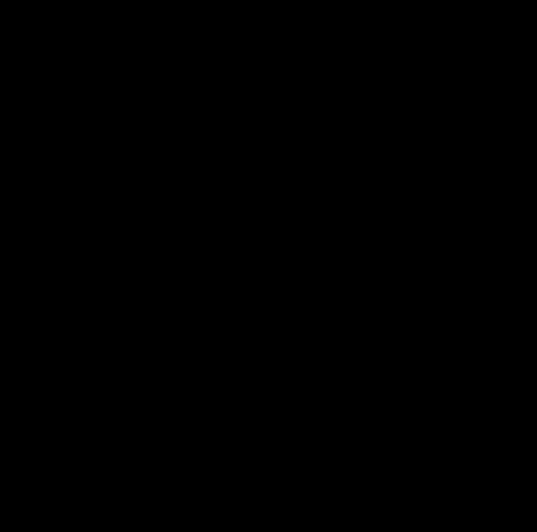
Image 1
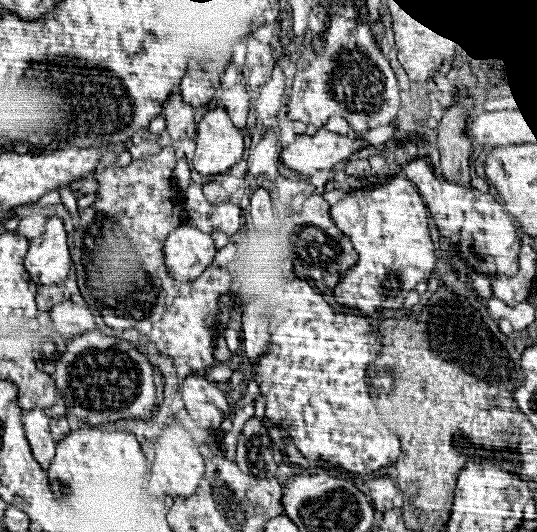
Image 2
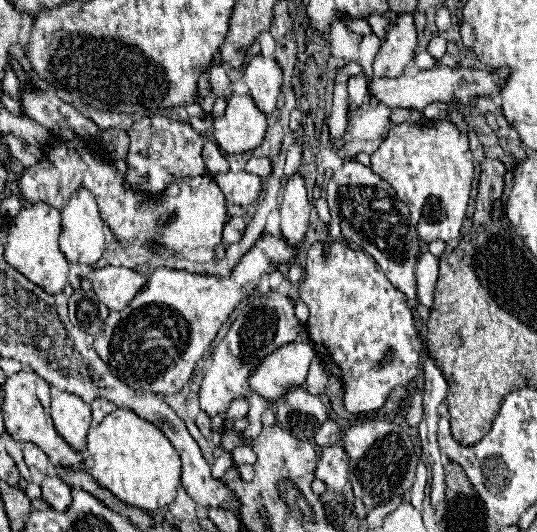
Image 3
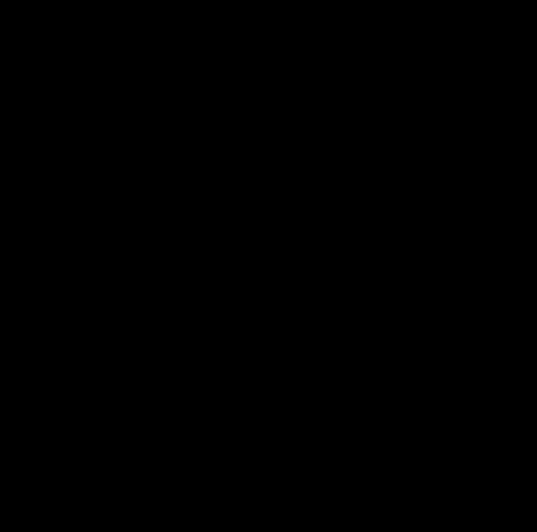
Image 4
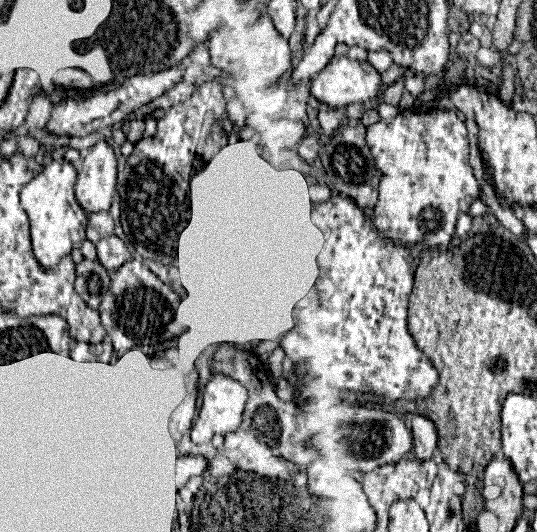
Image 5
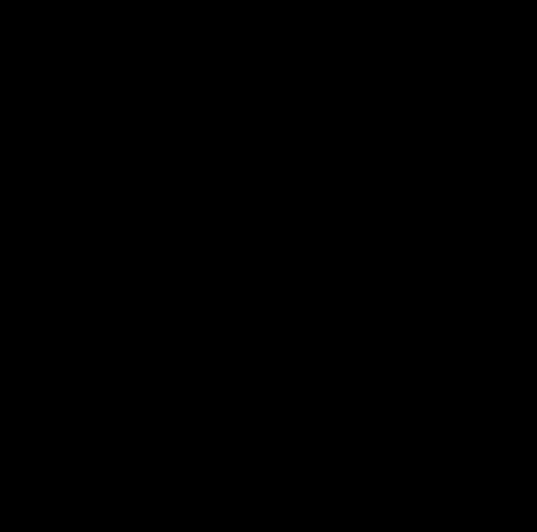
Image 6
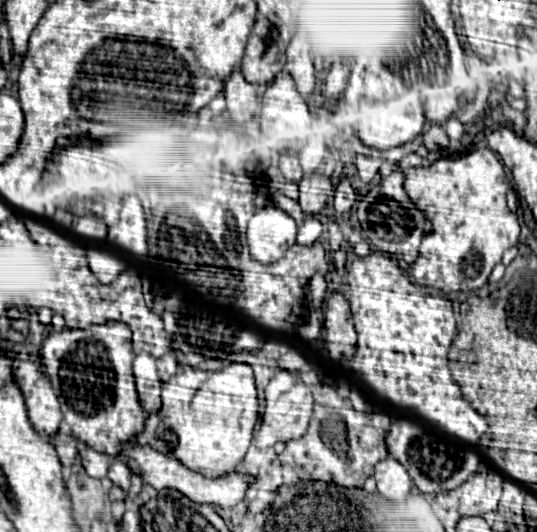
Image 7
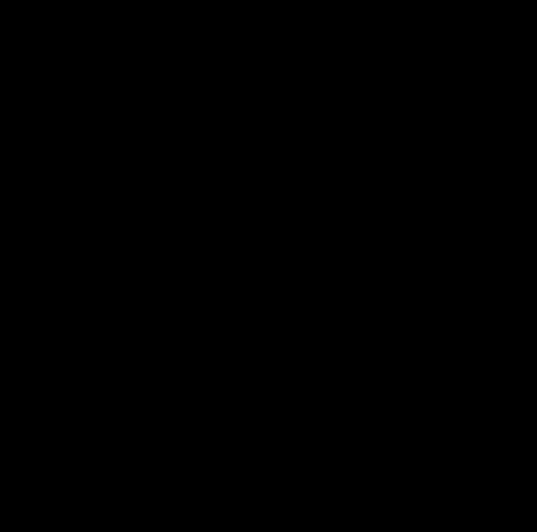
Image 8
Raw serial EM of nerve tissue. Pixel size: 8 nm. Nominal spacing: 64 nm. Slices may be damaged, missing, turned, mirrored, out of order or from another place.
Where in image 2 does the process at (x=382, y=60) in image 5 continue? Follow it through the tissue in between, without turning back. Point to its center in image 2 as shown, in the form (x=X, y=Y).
(x=338, y=125)

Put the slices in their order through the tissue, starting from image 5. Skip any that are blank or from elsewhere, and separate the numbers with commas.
5, 7, 2, 3

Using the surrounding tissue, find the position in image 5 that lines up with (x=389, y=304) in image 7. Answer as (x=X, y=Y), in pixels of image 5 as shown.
(x=351, y=249)

